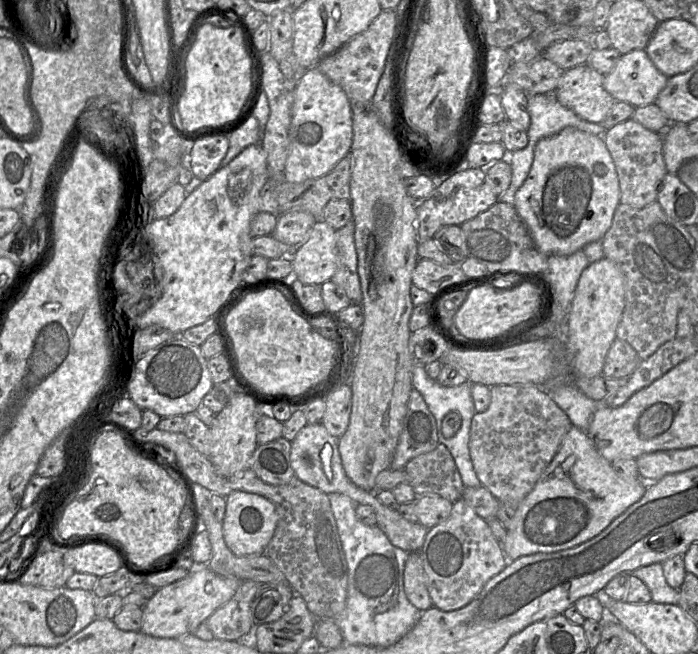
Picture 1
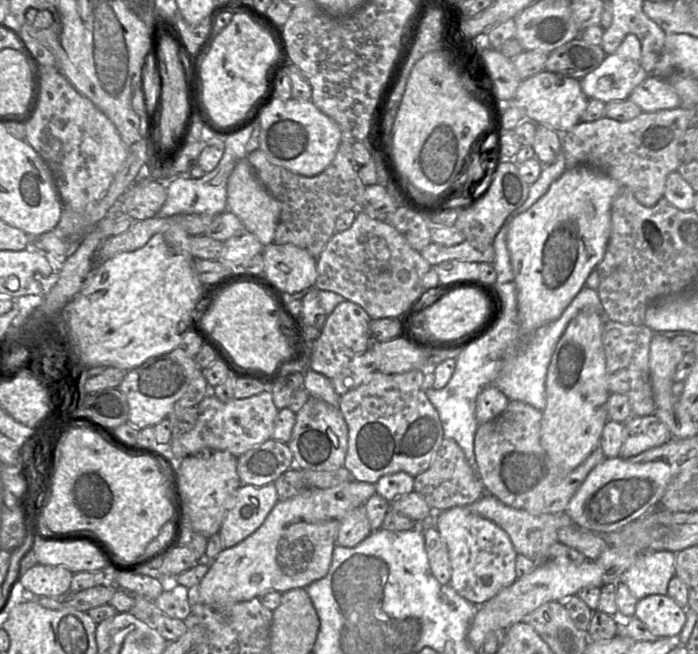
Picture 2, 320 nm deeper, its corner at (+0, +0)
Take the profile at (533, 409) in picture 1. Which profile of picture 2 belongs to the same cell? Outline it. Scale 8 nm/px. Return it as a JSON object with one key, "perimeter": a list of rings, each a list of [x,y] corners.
{"perimeter":[[[510,400],[506,409],[491,421],[479,424],[474,436],[474,454],[477,474],[486,492],[503,504],[532,514],[559,513],[566,511],[567,505],[589,472],[606,457],[600,446],[569,473],[562,473],[549,462],[541,444],[542,411],[530,404]]]}

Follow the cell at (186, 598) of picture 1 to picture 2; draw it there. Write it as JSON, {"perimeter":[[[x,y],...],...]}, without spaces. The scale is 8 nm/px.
{"perimeter":[[[354,480],[337,486],[311,488],[285,501],[278,501],[263,524],[250,536],[231,548],[225,548],[209,563],[209,570],[196,587],[188,588],[190,607],[194,603],[231,605],[249,601],[269,591],[284,593],[305,588],[323,578],[329,570],[339,527],[344,518],[376,493],[375,484]]]}

